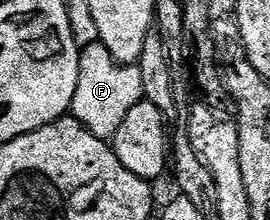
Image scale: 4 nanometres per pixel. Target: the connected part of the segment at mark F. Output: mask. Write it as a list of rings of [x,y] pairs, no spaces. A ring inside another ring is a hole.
[[[98,40],[81,49],[78,88],[74,92],[71,117],[77,118],[94,136],[112,140],[122,120],[126,120],[126,112],[130,112],[134,104],[142,101],[145,99],[139,65],[116,62],[114,56],[110,56],[110,52]]]

